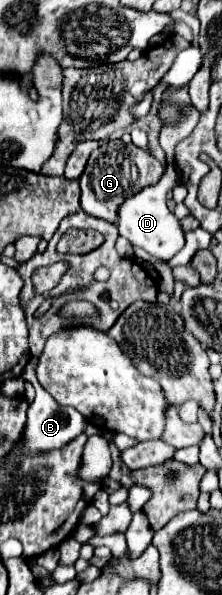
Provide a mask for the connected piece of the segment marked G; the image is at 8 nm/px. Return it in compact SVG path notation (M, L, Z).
M108 141L102 143L88 159L84 173L80 175L80 189L82 189L82 211L110 221L118 225L118 209L120 205L128 199L134 197L140 189L156 185L164 173L164 167L156 157L152 157L148 151L136 147L136 145L126 145L122 141Z

